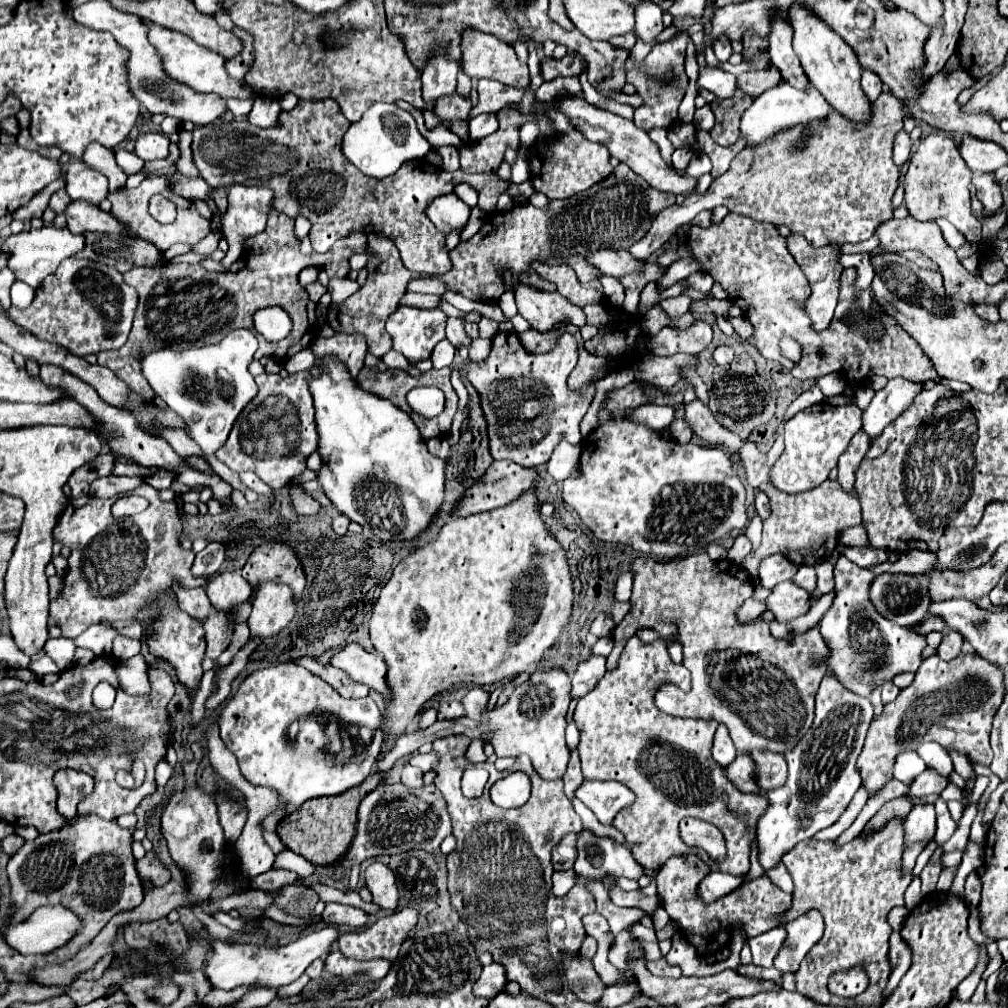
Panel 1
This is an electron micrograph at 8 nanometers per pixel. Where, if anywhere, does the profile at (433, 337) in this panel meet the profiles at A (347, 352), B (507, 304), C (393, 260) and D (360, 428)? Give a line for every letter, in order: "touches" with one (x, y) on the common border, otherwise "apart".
A: apart
B: apart
C: touches (385, 327)
D: apart

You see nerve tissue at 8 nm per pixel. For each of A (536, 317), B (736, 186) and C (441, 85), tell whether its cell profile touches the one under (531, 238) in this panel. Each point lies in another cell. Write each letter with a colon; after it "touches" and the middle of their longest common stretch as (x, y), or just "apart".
A: touches (535, 285)
B: touches (651, 225)
C: apart

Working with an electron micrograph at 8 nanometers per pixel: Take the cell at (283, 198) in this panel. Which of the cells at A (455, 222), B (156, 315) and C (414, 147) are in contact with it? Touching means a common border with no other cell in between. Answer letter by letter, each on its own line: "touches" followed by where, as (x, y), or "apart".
A: touches (429, 217)
B: touches (284, 213)
C: touches (363, 172)

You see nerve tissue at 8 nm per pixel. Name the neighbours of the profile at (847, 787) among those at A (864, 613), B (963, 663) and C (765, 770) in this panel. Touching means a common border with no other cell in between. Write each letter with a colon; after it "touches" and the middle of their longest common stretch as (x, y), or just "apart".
A: touches (845, 687)
B: touches (861, 749)
C: touches (787, 775)

